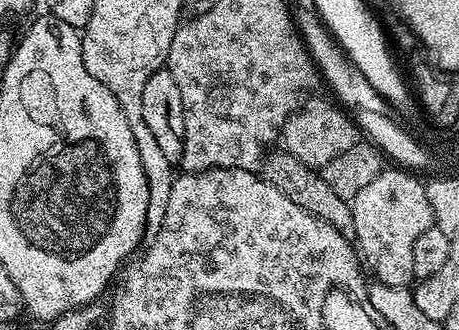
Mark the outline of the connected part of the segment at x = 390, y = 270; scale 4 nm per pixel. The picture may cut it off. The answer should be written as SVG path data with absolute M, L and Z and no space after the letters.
M382 169L375 181L370 181L351 201L353 208L352 238L364 266L379 283L409 287L415 276L412 249L419 235L434 226L435 216L428 203L426 184L416 174L405 169Z

